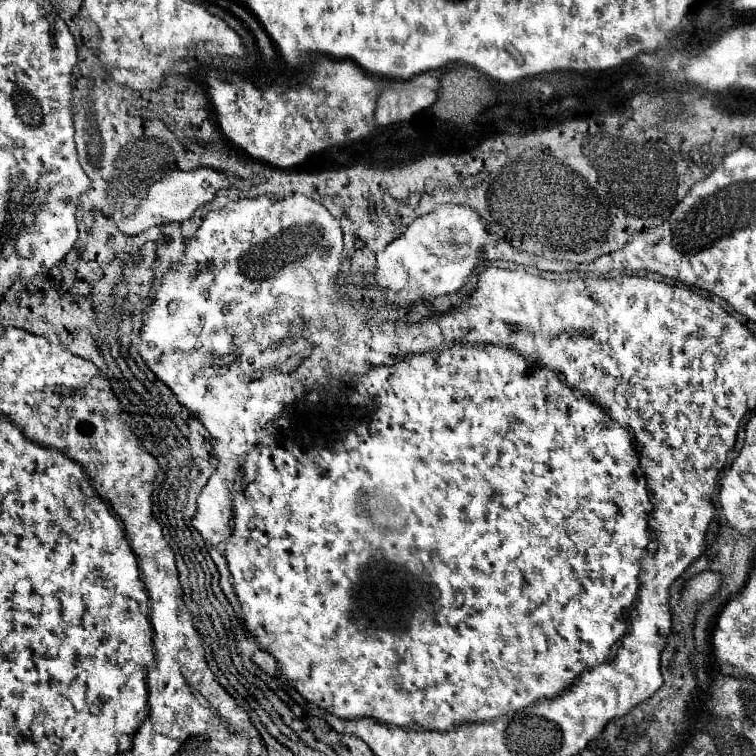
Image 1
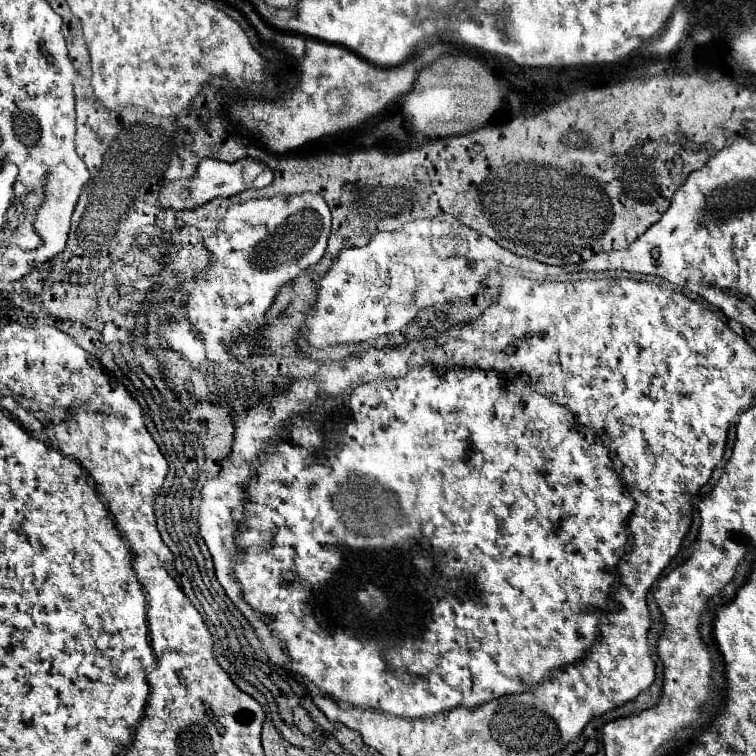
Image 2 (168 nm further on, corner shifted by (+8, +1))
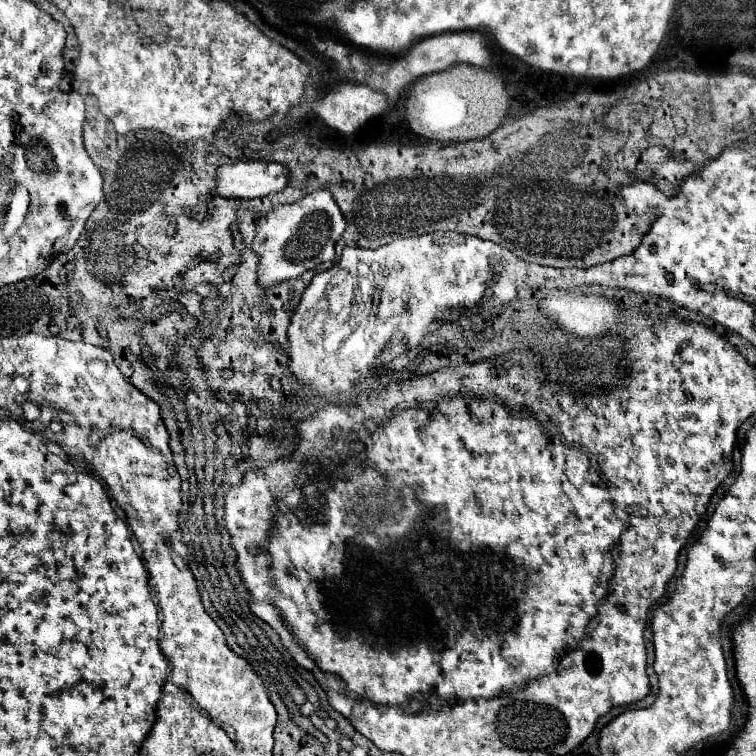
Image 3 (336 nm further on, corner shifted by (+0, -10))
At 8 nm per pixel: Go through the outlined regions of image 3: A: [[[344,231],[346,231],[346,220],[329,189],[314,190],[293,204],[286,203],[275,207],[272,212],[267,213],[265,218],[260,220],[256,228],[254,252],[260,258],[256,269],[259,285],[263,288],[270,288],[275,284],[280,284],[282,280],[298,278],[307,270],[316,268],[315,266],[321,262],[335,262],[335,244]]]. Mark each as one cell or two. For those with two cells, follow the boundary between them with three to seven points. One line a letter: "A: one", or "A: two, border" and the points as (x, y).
A: one

